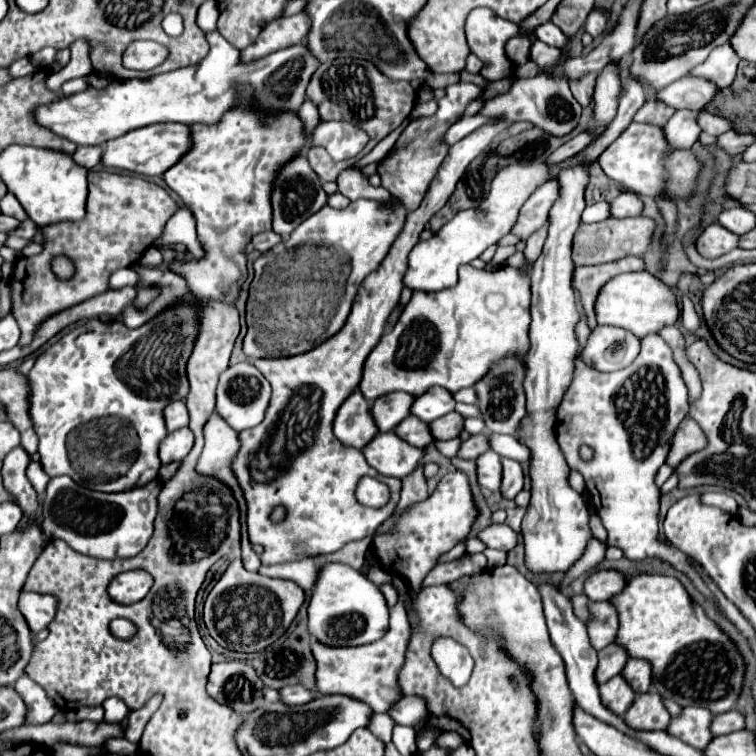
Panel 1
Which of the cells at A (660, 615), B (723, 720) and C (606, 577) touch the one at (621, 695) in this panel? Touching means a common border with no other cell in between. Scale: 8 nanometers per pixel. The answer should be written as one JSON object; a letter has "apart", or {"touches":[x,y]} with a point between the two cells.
{"A":"apart","B":"apart","C":"apart"}

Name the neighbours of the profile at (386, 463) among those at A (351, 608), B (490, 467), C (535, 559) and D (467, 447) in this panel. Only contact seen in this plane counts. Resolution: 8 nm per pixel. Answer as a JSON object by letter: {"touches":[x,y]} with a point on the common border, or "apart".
{"A":"apart","B":"apart","C":"apart","D":"apart"}

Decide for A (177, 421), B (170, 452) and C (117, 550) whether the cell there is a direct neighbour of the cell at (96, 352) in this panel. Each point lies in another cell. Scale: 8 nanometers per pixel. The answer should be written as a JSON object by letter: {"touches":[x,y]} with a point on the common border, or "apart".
{"A":{"touches":[162,412]},"B":{"touches":[158,449]},"C":{"touches":[100,491]}}

